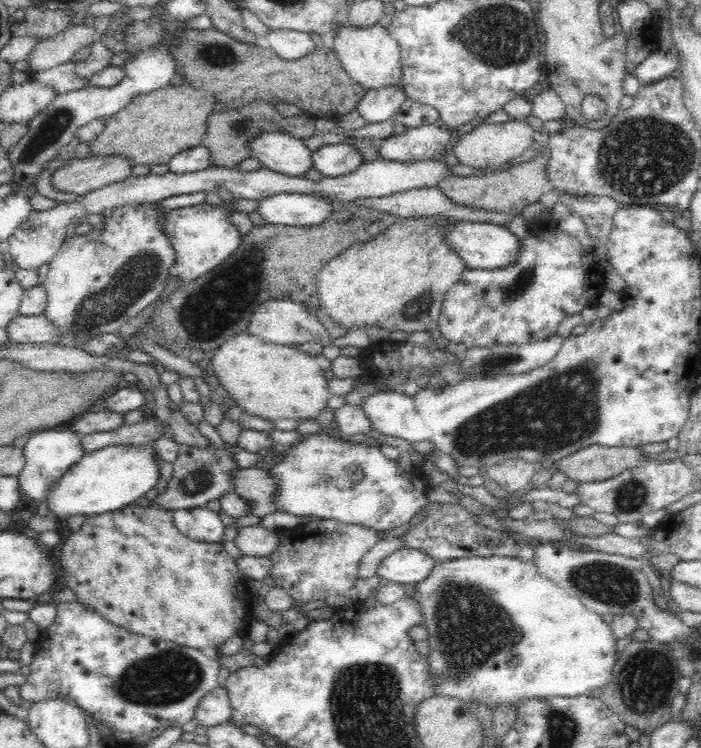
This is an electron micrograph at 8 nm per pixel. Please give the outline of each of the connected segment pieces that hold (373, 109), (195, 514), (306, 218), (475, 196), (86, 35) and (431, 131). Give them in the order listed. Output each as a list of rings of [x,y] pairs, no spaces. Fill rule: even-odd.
[[[400,82],[397,85],[368,90],[356,110],[367,123],[392,121],[392,116],[406,100],[404,87]]]
[[[206,506],[173,510],[172,517],[176,530],[184,536],[204,543],[223,543],[225,526],[218,513]]]
[[[280,192],[258,200],[258,212],[268,224],[311,227],[330,220],[334,203],[298,192]]]
[[[546,148],[530,160],[514,166],[488,170],[481,175],[448,175],[437,184],[437,187],[456,204],[518,214],[528,204],[538,202],[540,196],[549,189],[546,178],[546,164],[549,158],[550,153]]]
[[[71,23],[60,34],[42,39],[32,48],[26,58],[29,62],[26,72],[38,72],[66,64],[80,48],[91,45],[98,38],[99,34],[94,29],[94,25]]]
[[[423,124],[414,128],[406,127],[397,135],[392,134],[377,143],[378,156],[402,162],[430,160],[444,151],[450,142],[450,131],[446,127]]]

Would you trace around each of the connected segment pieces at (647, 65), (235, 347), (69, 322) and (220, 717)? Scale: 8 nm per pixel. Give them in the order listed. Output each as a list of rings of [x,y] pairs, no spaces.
[[[673,49],[669,51],[658,51],[650,54],[646,60],[633,70],[632,75],[638,77],[640,83],[650,84],[663,79],[680,68],[680,55]]]
[[[249,332],[234,336],[218,346],[209,358],[212,361],[210,373],[220,379],[224,389],[234,402],[252,416],[266,420],[292,418],[312,420],[326,409],[328,379],[312,354],[301,352],[292,345],[269,344]]]
[[[157,202],[132,203],[106,209],[101,214],[102,228],[96,227],[88,234],[71,233],[60,245],[49,262],[49,271],[43,282],[48,296],[48,307],[43,314],[63,332],[59,345],[79,348],[96,334],[118,333],[124,324],[160,298],[171,279],[170,268],[176,262],[176,249],[164,229],[168,212]]]
[[[220,685],[213,688],[196,707],[194,718],[199,726],[207,729],[231,718],[232,705],[225,687]]]

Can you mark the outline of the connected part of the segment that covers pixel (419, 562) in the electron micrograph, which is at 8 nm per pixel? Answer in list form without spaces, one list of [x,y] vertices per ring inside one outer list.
[[[400,548],[380,561],[377,575],[383,583],[418,584],[426,579],[438,562],[416,548]]]

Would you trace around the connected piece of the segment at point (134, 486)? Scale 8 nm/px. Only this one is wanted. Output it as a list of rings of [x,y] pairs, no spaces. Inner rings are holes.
[[[112,444],[100,450],[85,452],[50,488],[42,506],[43,512],[52,511],[67,519],[76,514],[90,516],[112,512],[144,501],[154,493],[156,480],[160,477],[156,456],[156,448],[152,445]]]

